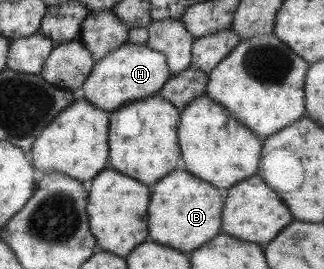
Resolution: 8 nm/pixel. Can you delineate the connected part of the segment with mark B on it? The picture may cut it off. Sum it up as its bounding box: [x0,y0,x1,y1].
[148,170,223,252]

